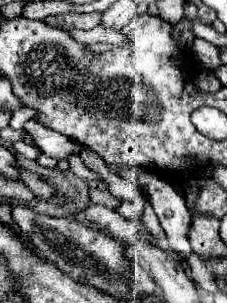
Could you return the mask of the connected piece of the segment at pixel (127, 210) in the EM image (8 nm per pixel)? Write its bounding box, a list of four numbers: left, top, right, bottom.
[117,196,145,220]

